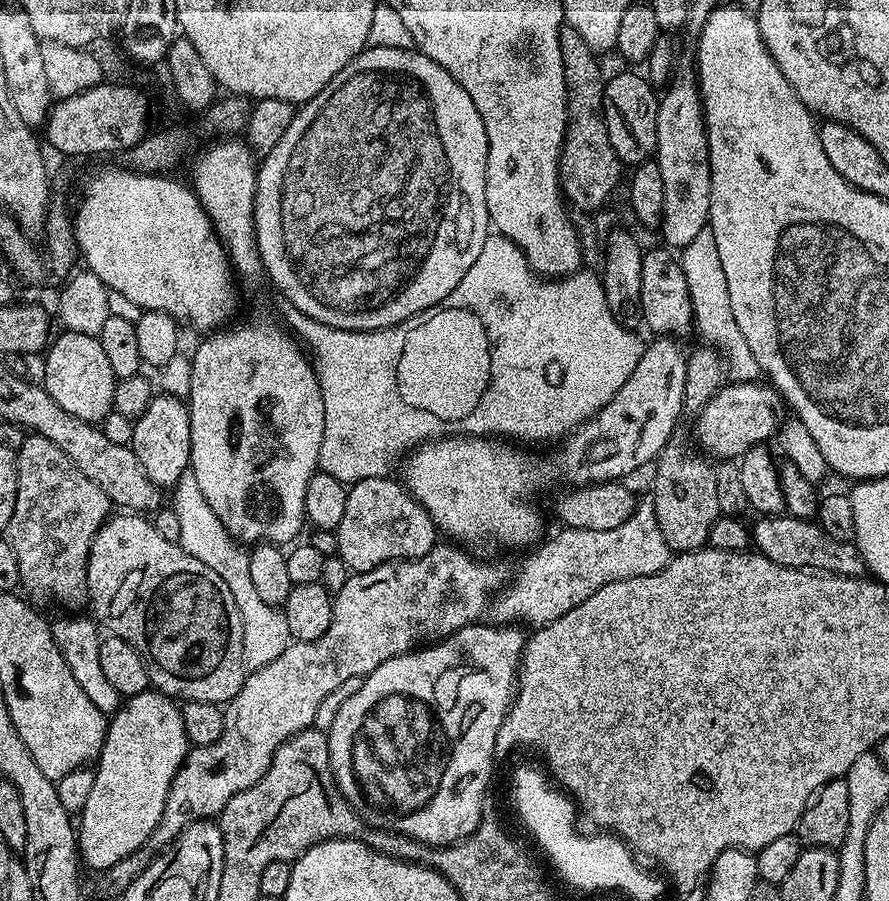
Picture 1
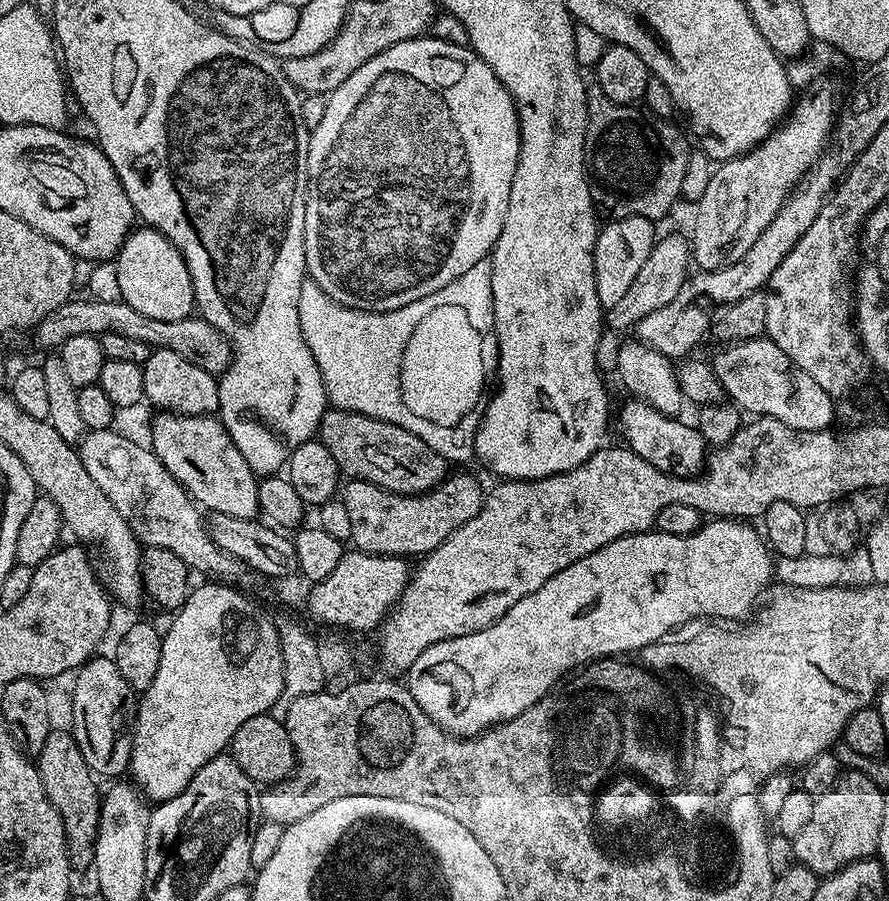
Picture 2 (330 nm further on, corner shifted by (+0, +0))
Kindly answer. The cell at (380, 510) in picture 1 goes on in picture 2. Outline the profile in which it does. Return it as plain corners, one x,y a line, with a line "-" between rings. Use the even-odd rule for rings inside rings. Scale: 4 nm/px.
456,474
448,475
444,483
419,496
388,492
368,480
349,479
342,488
342,499
350,518
351,543
359,551
375,556
405,558
423,557
446,542
454,530
470,522
470,518
480,512
485,495
485,489
480,489
480,484
474,477

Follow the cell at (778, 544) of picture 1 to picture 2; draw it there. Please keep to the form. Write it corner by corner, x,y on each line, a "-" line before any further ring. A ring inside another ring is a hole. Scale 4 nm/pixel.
628,398
628,401
620,408
620,432
624,435
623,443
634,454
638,454
638,458
646,458
646,462
650,462
650,466
654,466
658,470
668,472
672,476
698,476
704,470
706,463
706,445
699,427
683,424
682,419
676,416
667,416
660,413
654,406
646,401

